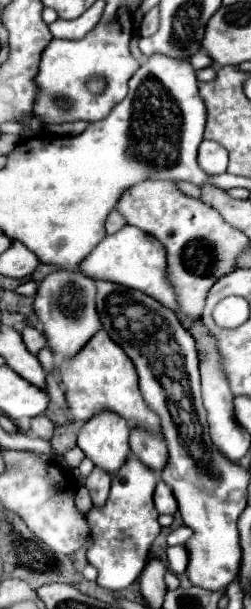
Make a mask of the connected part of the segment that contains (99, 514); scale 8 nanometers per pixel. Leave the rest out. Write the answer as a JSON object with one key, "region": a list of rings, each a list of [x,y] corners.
{"region":[[[131,456],[115,474],[105,506],[89,510],[87,522],[91,528],[91,546],[87,550],[87,560],[99,570],[99,586],[109,590],[123,590],[131,586],[147,566],[149,548],[161,532],[161,526],[157,522],[159,514],[153,506],[153,490],[157,482],[159,476]]]}

